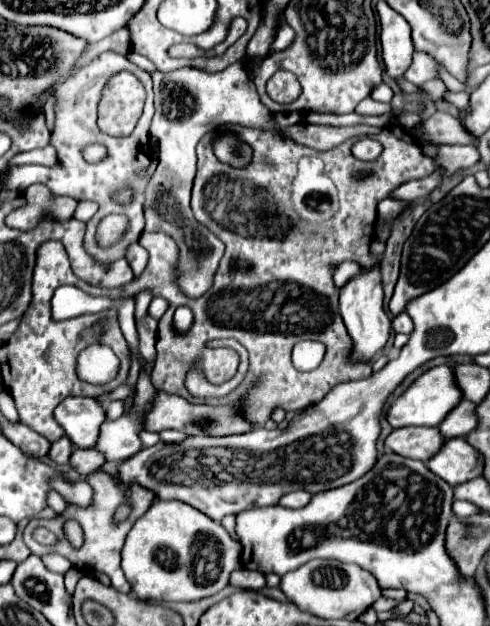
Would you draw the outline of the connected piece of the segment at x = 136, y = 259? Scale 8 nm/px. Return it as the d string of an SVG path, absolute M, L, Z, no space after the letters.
M138 242L128 247L128 258L126 258L134 270L134 278L138 278L144 271L148 262L148 252Z

